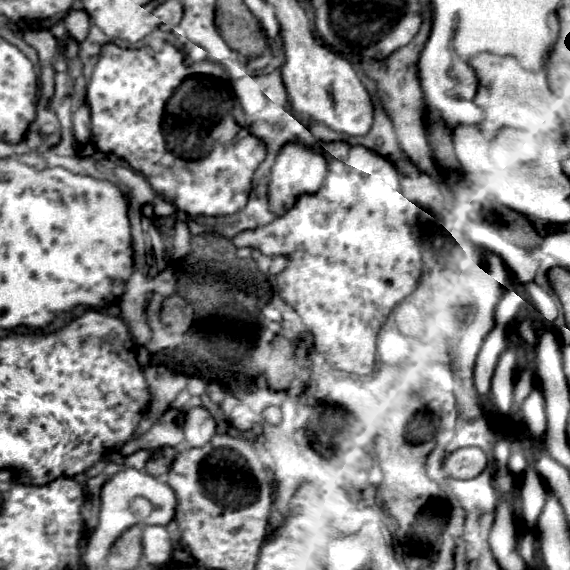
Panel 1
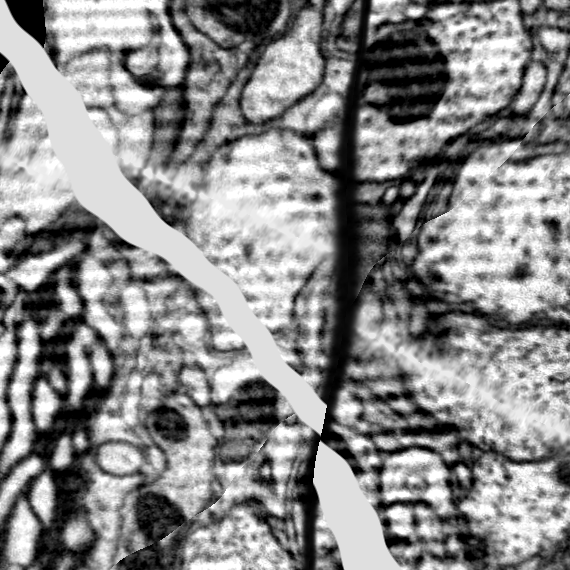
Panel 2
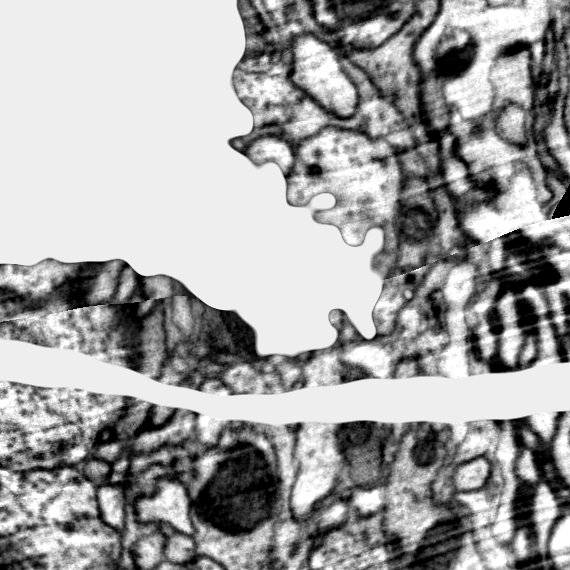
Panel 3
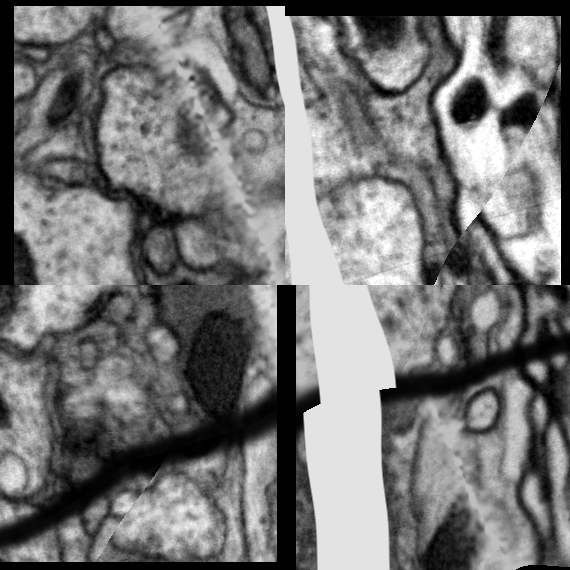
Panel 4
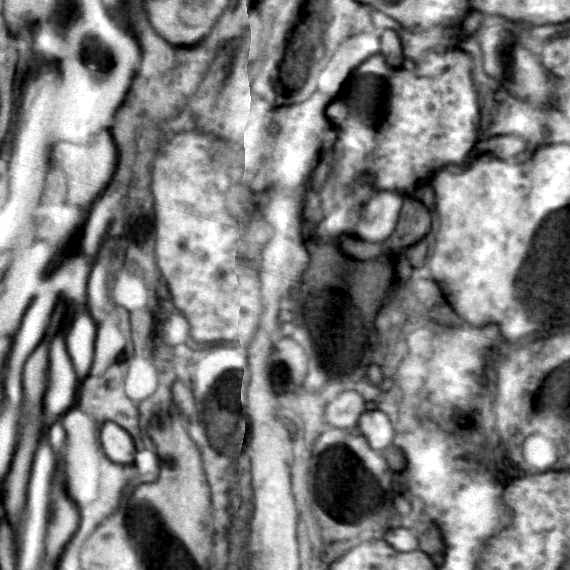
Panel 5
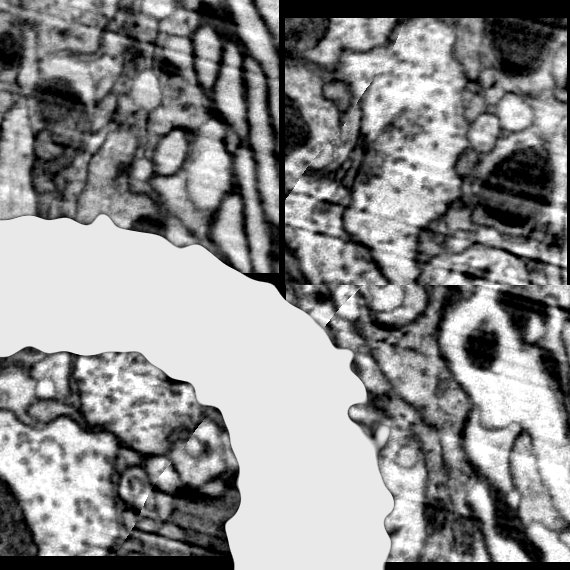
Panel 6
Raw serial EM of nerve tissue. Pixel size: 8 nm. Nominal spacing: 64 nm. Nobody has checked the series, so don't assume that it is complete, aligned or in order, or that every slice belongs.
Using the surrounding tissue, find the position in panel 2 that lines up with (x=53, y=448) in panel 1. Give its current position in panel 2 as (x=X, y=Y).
(x=499, y=421)

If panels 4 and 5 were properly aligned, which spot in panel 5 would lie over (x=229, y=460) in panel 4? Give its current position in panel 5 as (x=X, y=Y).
(x=313, y=529)

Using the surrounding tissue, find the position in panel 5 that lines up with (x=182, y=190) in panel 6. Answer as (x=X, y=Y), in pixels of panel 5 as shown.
(x=105, y=481)

